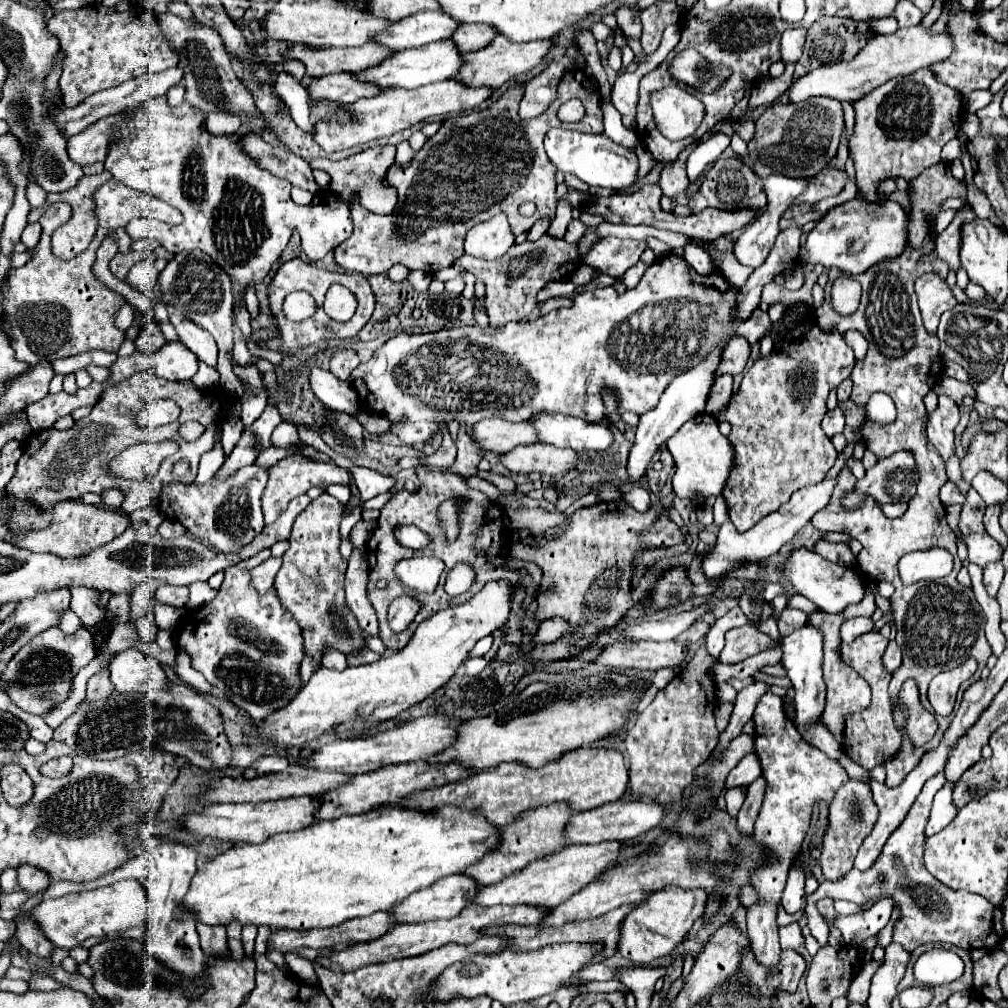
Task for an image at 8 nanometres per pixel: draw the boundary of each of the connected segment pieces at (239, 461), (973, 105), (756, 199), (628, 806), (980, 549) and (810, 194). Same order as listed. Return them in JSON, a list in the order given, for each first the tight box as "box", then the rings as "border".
[{"box":[215,427,257,481],"border":[[[249,427],[243,429],[243,435],[237,443],[237,447],[233,449],[233,453],[225,459],[225,463],[219,467],[219,471],[215,473],[215,479],[217,481],[223,481],[223,477],[231,477],[231,473],[239,471],[239,467],[245,467],[245,465],[251,465],[255,459],[257,459],[257,453],[253,449],[253,435],[249,433]]]},{"box":[964,90,993,113],"border":[[[974,90],[964,100],[967,113],[976,113],[992,101],[993,96],[989,90]]]},{"box":[701,157,767,209],"border":[[[719,157],[705,175],[701,195],[717,199],[719,207],[743,209],[767,205],[763,181],[741,161]]]},{"box":[567,801,665,845],"border":[[[615,801],[607,803],[589,811],[575,813],[567,825],[567,845],[575,843],[601,843],[607,839],[635,839],[641,833],[655,829],[665,817],[665,807],[659,803],[645,803],[645,801]]]},{"box":[963,533,1003,569],"border":[[[973,533],[969,537],[963,537],[967,547],[969,547],[969,561],[981,565],[983,569],[989,565],[989,563],[995,563],[995,561],[1001,561],[1003,557],[1003,547],[989,535],[979,535],[979,533]]]},{"box":[793,169,848,205],"border":[[[827,169],[809,180],[809,189],[796,197],[793,205],[813,205],[823,198],[838,195],[846,185],[848,175],[844,171]]]}]

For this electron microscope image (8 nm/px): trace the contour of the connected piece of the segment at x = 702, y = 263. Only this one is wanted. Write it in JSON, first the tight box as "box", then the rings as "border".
{"box":[683,243,713,275],"border":[[[687,243],[687,245],[683,247],[683,251],[685,251],[685,259],[687,259],[687,263],[689,263],[697,273],[707,275],[707,273],[713,271],[711,257],[709,257],[699,245],[695,245],[695,243]]]}

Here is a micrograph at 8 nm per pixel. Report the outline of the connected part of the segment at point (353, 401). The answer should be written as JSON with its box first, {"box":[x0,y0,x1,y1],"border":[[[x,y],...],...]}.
{"box":[309,367,361,415],"border":[[[313,367],[309,371],[309,379],[311,379],[311,389],[315,391],[315,395],[333,411],[347,413],[347,415],[355,415],[361,411],[361,401],[355,389],[347,385],[347,381],[337,379],[333,373],[321,367]]]}

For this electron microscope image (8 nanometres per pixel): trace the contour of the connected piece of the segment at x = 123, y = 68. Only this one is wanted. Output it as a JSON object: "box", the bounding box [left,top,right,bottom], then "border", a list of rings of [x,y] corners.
{"box":[47,1,179,107],"border":[[[121,1],[115,7],[89,5],[77,11],[61,11],[49,19],[47,29],[59,37],[63,49],[59,88],[67,107],[77,107],[85,97],[121,85],[143,73],[175,67],[179,61],[177,53],[161,33],[157,17],[151,13],[145,13],[143,17],[143,13],[135,11],[129,1]]]}

